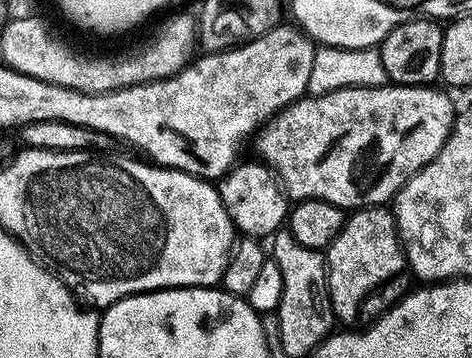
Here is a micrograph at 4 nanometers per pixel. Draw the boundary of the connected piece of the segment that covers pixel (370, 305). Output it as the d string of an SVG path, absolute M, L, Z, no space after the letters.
M364 207L354 210L344 220L339 234L325 250L327 262L327 290L331 293L331 309L336 318L347 327L363 327L387 312L408 288L407 256L399 239L399 228L395 226L395 215L387 207Z

